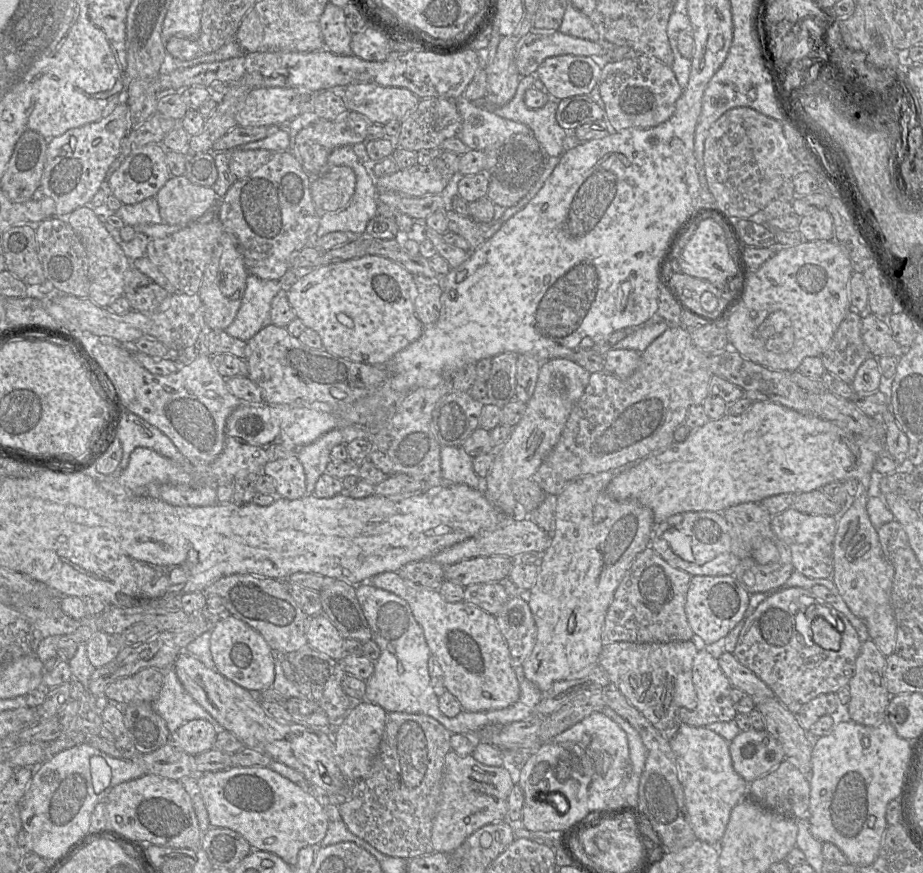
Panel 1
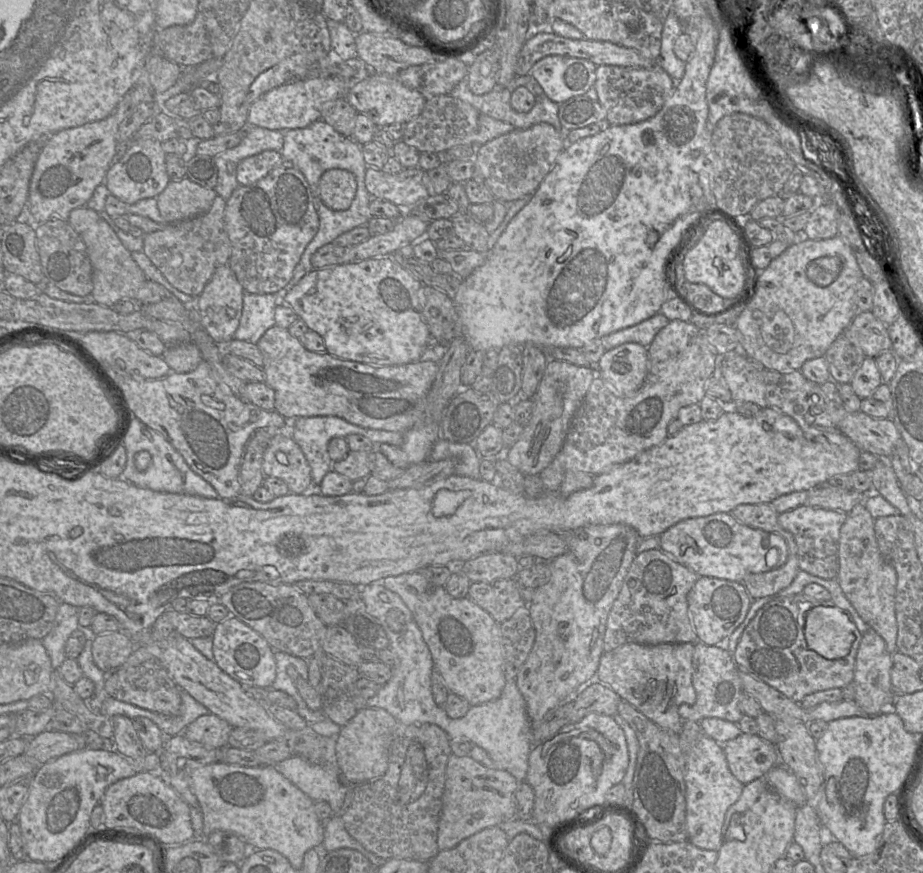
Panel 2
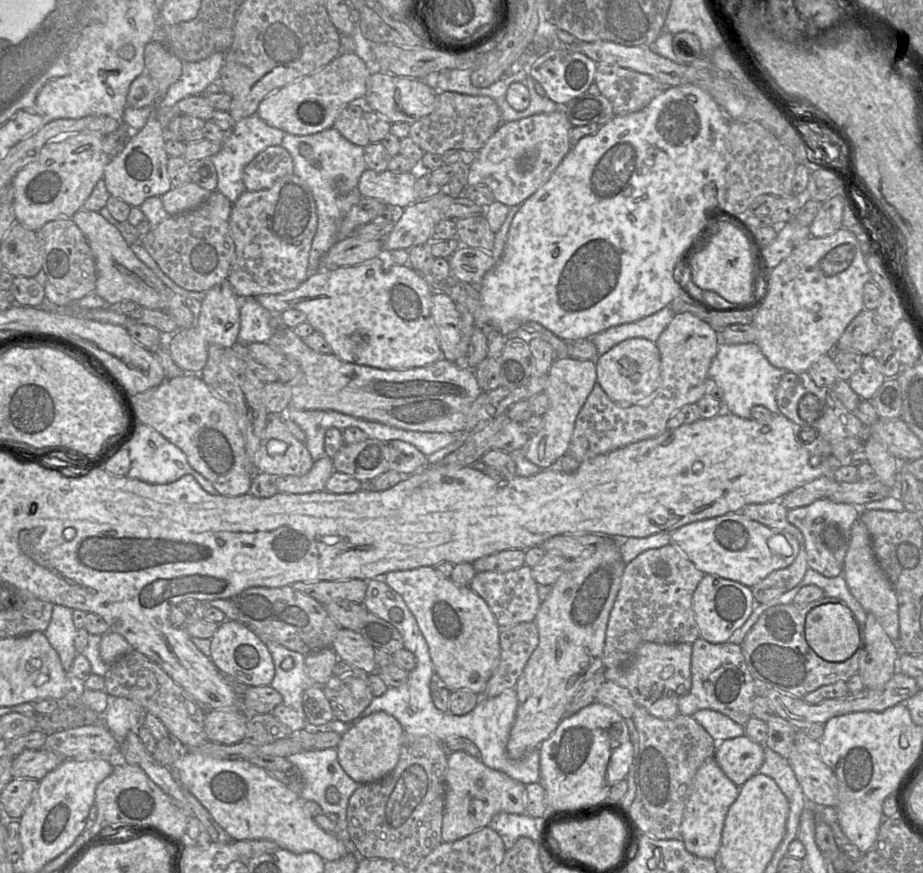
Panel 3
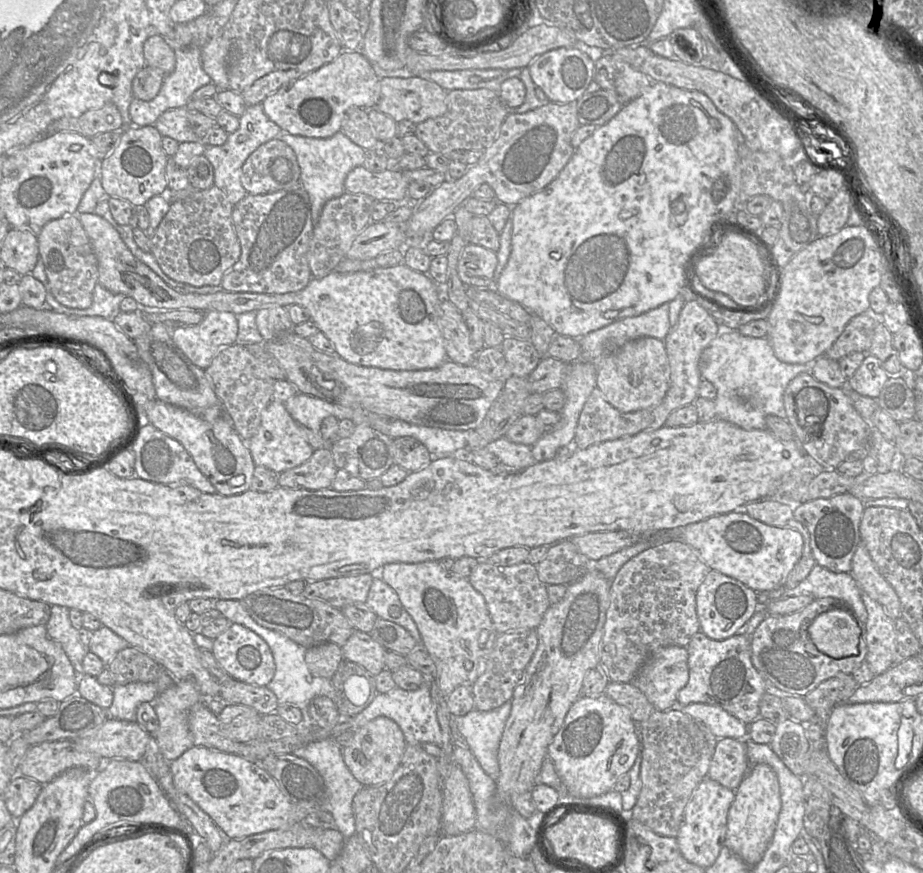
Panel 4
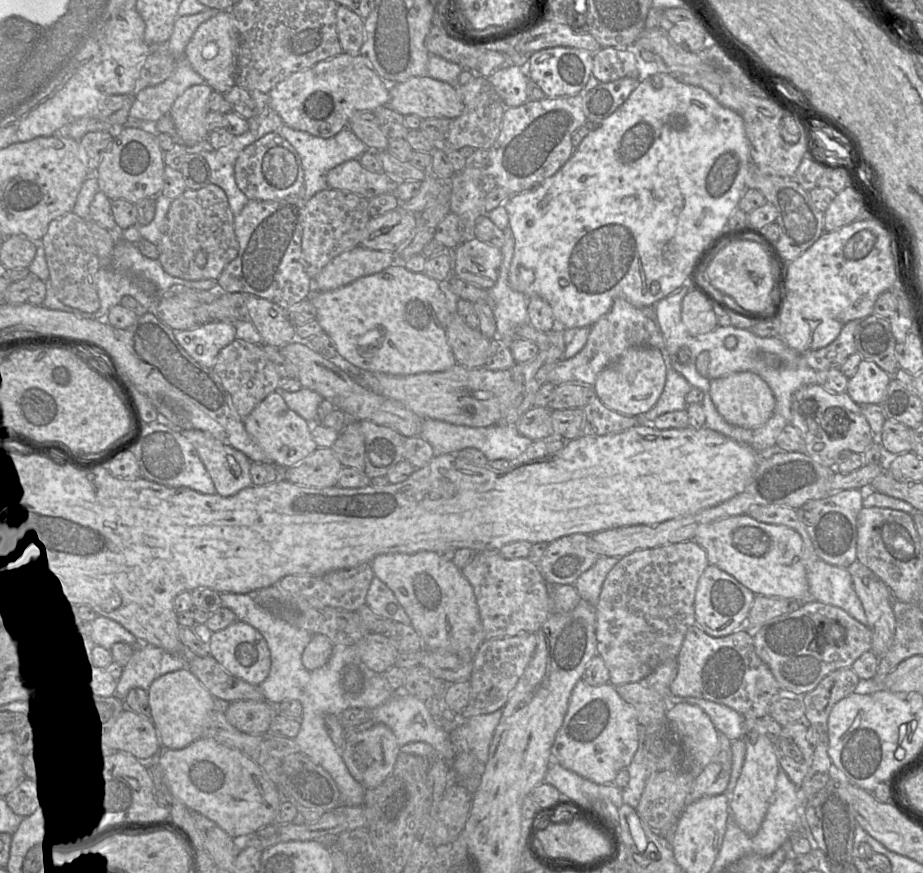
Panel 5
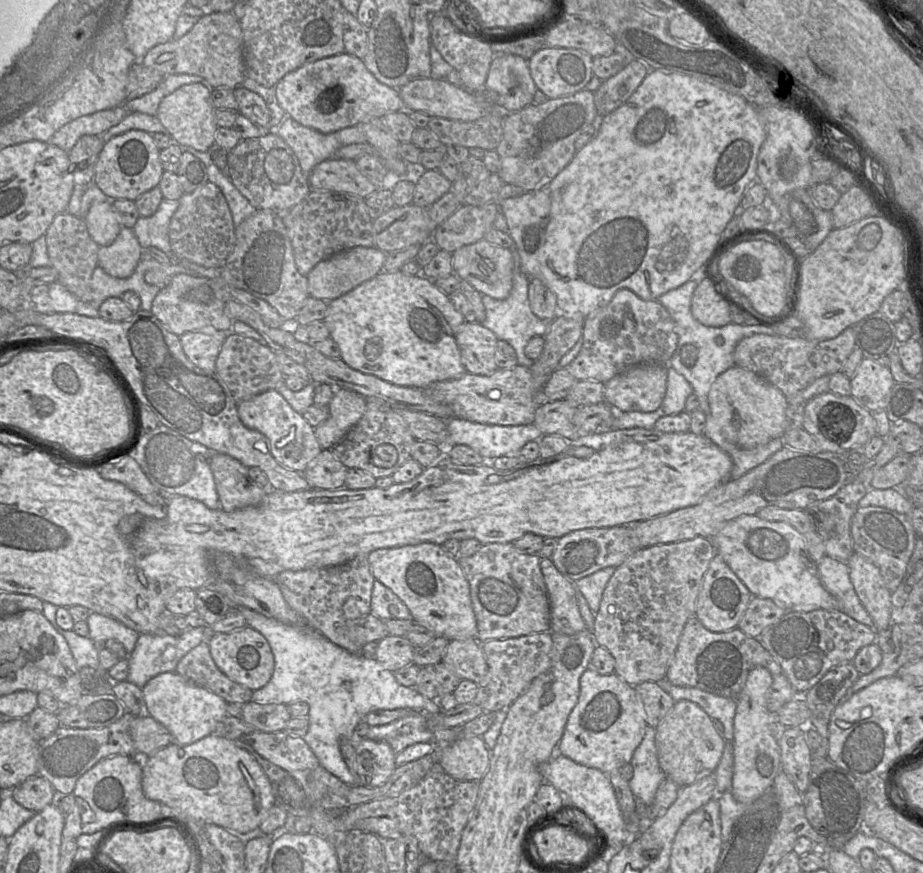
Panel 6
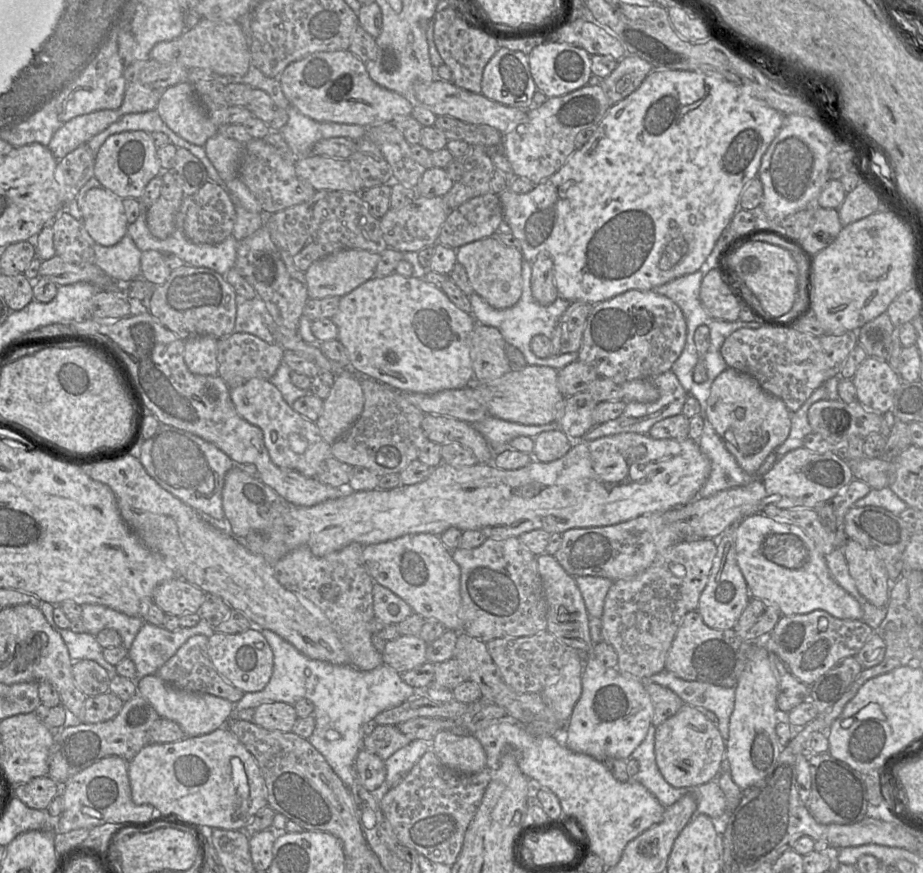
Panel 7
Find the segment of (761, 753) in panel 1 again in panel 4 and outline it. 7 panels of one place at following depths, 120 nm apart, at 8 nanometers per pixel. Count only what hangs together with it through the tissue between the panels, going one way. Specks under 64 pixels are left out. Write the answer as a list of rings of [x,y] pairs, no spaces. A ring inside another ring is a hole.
[[[719,738],[710,762],[707,777],[735,790],[746,775],[747,746],[744,740]]]

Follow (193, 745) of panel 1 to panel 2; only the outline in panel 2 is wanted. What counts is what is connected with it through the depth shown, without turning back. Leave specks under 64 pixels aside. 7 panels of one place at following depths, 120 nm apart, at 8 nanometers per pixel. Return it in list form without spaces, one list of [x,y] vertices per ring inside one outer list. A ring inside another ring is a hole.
[[[210,712],[190,723],[182,735],[205,747],[224,748],[228,746],[232,728],[226,720]]]

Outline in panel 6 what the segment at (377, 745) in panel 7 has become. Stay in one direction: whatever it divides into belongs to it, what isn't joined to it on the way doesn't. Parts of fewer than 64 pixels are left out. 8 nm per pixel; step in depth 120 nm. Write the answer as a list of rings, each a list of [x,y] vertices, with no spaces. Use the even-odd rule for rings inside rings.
[[[416,712],[386,725],[370,726],[365,738],[387,742],[397,755],[410,745],[433,741],[434,734],[428,727],[428,716]]]

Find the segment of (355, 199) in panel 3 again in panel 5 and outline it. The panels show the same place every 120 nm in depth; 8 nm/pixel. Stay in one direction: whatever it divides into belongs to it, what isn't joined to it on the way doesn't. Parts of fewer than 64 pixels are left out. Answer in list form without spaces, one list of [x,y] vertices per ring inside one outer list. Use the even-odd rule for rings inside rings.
[[[283,125],[278,133],[286,139],[300,156],[304,172],[304,186],[302,196],[307,202],[319,191],[328,189],[326,175],[332,168],[359,157],[368,147],[349,129],[344,128],[330,138],[317,137],[304,131],[293,129]]]

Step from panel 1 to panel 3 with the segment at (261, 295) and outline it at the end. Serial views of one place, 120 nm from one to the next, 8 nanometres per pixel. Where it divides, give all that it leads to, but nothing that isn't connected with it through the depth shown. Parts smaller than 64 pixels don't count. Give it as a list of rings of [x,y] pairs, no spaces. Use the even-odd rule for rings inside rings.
[[[256,298],[241,299],[238,343],[267,342],[273,333],[272,313]]]

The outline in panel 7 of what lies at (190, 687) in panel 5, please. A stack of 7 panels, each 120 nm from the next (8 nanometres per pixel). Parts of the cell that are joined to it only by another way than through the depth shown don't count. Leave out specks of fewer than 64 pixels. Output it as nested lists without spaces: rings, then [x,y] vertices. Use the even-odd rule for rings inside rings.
[[[155,674],[137,679],[138,694],[145,698],[155,709],[159,717],[175,721],[183,730],[185,737],[209,734],[225,726],[233,715],[234,704],[211,694],[191,693],[178,690],[166,684]]]

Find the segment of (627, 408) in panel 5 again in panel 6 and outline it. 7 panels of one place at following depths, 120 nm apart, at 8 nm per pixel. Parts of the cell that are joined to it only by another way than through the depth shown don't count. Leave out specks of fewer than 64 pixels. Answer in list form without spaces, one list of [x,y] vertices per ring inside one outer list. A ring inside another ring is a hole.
[[[659,363],[630,367],[605,382],[604,402],[616,413],[657,410],[666,393],[667,367]]]

